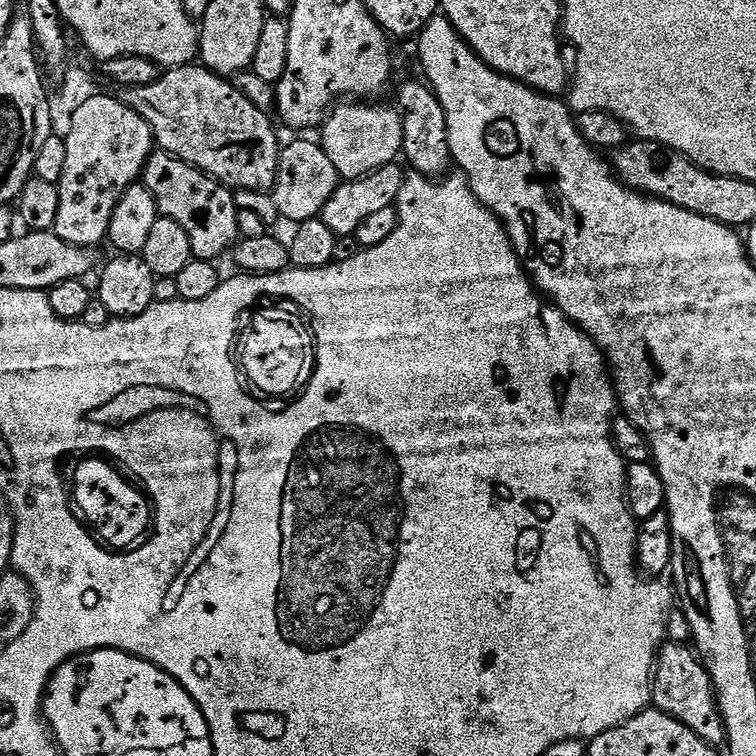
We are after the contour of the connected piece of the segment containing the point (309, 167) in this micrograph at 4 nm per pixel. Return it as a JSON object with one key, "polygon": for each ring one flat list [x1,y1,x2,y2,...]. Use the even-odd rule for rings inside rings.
{"polygon":[[315,139,296,140,293,144,285,143,280,149,276,184,271,188,270,195,285,221,315,220,323,213,326,202,330,202,341,182,338,170,334,170,334,162,326,158,324,149]]}

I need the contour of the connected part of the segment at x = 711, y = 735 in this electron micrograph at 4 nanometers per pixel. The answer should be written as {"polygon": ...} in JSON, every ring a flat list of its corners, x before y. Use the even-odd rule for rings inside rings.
{"polygon":[[687,643,661,644,652,674,652,704,659,712,682,722,682,726,690,726,690,730,694,730,694,734,707,744,720,746,725,743,724,719,720,713,717,690,703,660]]}

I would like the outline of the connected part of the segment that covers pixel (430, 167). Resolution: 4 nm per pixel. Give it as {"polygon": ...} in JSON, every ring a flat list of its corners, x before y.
{"polygon":[[417,78,417,80,406,81,397,90,396,100,395,103,402,109,400,117,402,122,402,146,404,147,402,156,403,159,408,159,409,165,407,164,407,167,413,173,421,176,443,177,453,167,454,161,450,150,446,114,442,110,435,92,423,79]]}

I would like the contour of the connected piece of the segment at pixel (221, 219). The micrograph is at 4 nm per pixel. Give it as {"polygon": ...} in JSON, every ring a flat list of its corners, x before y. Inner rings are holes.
{"polygon":[[156,150,146,162,142,182,150,194,154,194,161,216,169,216,182,226,182,230,186,230,186,234,190,234,195,259,219,261,219,256,237,243,240,209,236,207,233,189,208,176,202,169]]}

